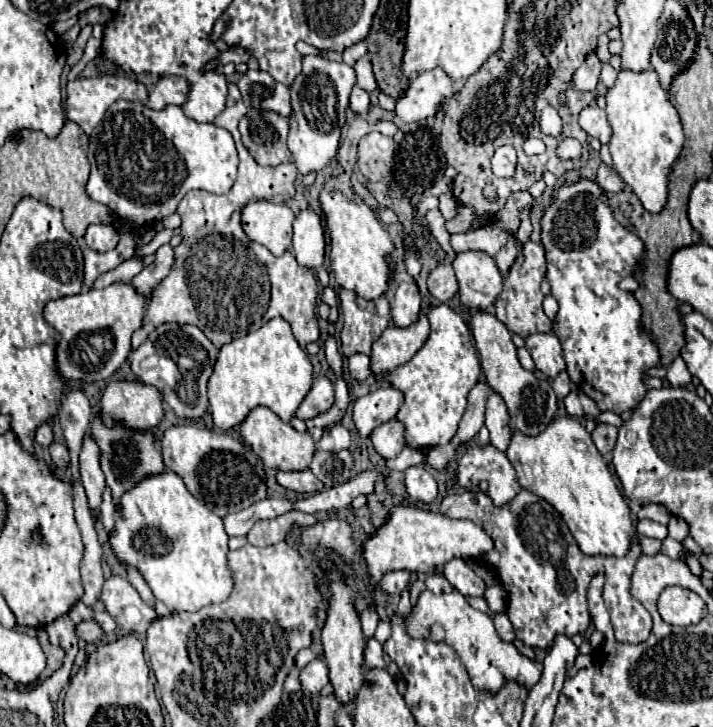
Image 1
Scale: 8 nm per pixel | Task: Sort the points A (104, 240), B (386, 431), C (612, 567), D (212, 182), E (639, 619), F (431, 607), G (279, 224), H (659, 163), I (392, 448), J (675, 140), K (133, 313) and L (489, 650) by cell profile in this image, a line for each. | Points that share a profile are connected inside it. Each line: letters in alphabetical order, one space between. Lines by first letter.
A
B I
C E
D
F L
G
H J
K

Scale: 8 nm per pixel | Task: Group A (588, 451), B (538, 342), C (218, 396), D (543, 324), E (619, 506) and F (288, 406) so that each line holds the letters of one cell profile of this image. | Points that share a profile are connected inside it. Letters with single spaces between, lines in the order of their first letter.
A E
B
C F
D

